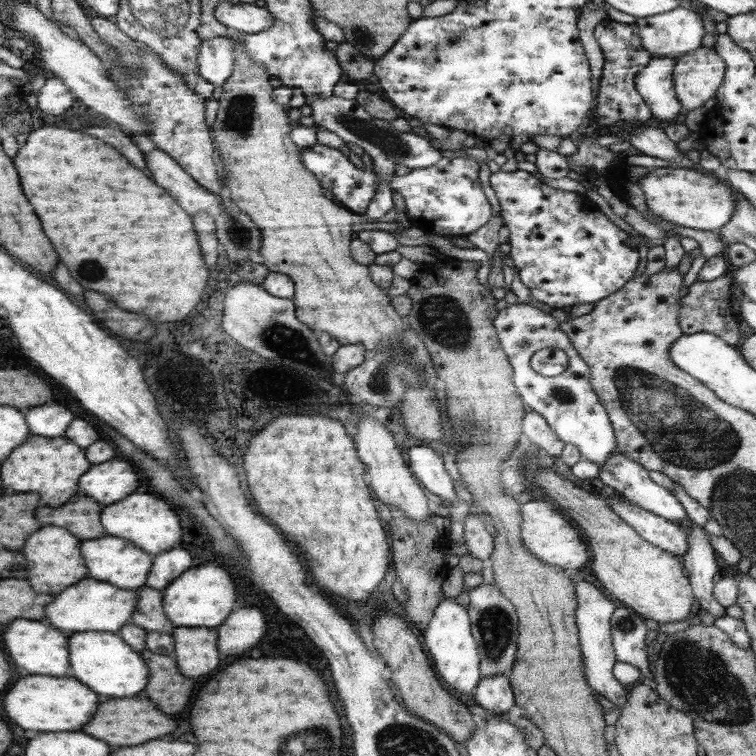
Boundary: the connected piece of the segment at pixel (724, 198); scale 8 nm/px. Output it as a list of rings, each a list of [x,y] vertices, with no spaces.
[[[656,167],[637,184],[646,196],[649,210],[664,220],[686,228],[715,232],[723,228],[737,209],[737,198],[729,183],[723,183],[714,175],[688,167]]]

